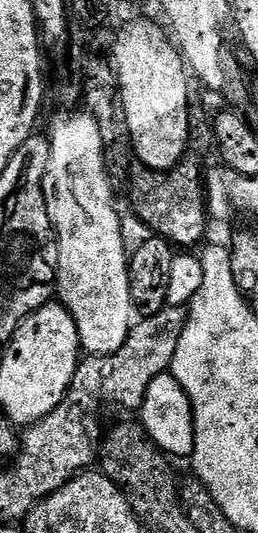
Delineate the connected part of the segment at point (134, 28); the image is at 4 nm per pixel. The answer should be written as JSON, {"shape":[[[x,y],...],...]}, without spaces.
{"shape":[[[135,19],[120,29],[111,47],[111,58],[119,78],[119,101],[125,109],[125,121],[129,121],[129,142],[135,146],[135,155],[139,158],[136,160],[151,171],[172,171],[188,154],[187,138],[191,135],[191,111],[187,108],[191,103],[187,96],[189,68],[178,46],[164,24],[162,27],[151,19]]]}

